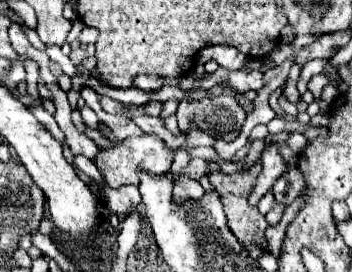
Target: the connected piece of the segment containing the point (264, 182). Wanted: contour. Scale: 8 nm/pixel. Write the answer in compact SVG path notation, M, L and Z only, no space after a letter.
M271 141L265 149L263 149L263 155L261 155L261 161L263 161L263 171L257 179L257 185L255 189L251 191L251 197L249 197L249 203L251 205L257 205L259 199L271 189L271 185L287 171L287 163L285 159L281 157L279 153L279 143L277 141Z

